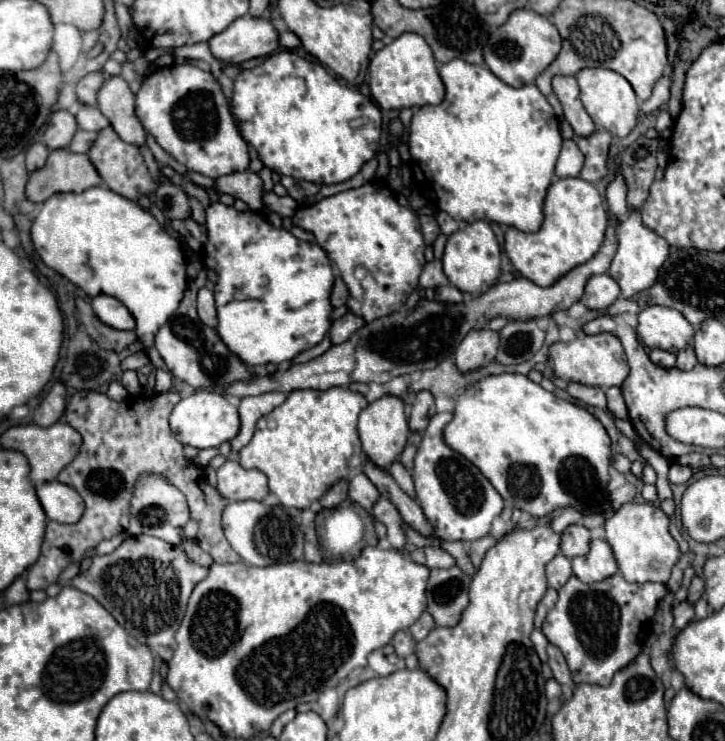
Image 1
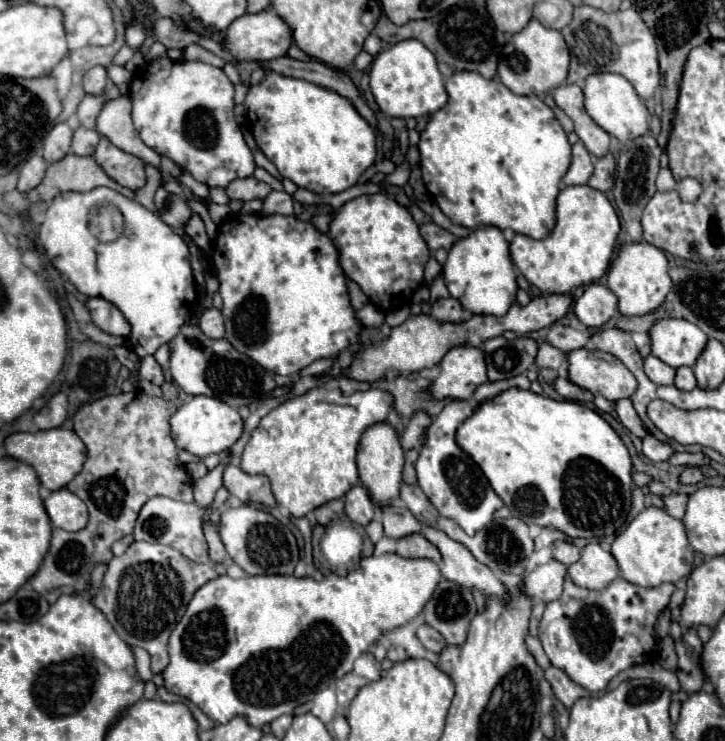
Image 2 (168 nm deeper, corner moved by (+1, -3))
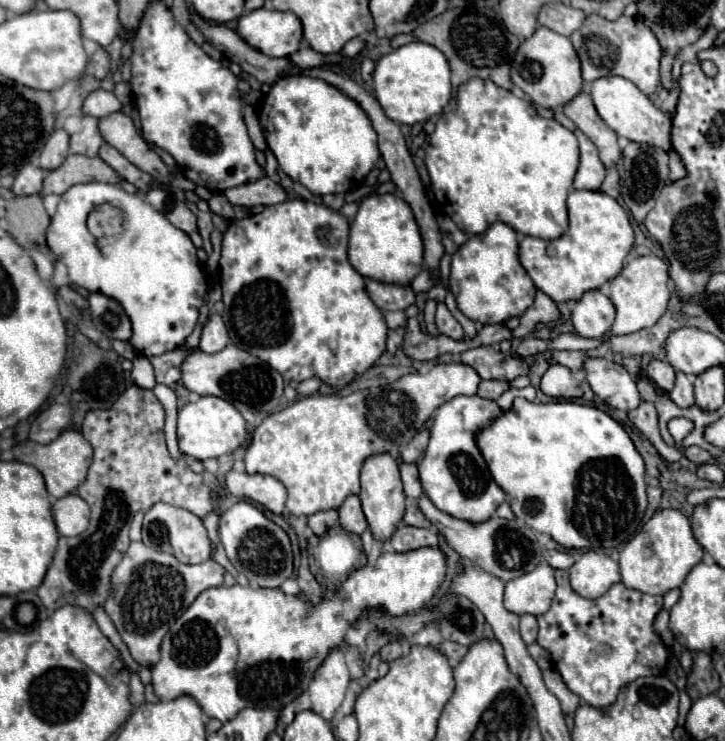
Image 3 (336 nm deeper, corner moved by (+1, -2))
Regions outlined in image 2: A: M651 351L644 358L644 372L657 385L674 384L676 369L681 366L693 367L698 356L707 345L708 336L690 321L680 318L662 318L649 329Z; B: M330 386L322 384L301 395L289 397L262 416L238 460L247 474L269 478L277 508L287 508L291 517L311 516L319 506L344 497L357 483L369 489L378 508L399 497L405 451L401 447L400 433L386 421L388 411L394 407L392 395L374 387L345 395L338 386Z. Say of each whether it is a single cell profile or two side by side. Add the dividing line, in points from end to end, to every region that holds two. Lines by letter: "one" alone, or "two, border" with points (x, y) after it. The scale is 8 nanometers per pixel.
A: two, border (650, 354), (656, 355), (676, 368)
B: two, border (385, 421), (372, 423), (360, 436), (355, 454), (357, 478), (360, 482)

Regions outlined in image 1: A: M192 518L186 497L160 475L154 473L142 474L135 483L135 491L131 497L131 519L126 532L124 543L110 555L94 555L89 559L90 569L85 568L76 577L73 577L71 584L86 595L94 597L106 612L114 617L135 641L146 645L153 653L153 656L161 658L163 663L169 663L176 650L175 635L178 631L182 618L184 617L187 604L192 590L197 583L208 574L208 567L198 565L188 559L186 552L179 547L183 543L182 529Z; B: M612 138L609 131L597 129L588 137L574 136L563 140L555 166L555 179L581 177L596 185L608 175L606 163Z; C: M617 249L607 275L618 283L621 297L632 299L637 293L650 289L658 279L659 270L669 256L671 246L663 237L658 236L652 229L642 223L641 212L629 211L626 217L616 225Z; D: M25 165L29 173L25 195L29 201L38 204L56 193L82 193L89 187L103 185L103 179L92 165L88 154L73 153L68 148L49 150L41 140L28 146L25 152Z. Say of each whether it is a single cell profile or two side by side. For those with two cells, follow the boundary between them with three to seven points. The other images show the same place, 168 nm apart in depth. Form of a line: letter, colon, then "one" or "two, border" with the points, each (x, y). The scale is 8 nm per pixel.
A: two, border (126, 536), (145, 533), (158, 536), (178, 546)
B: two, border (573, 139), (584, 158), (579, 176)
C: one
D: two, border (50, 150), (42, 167), (29, 174)

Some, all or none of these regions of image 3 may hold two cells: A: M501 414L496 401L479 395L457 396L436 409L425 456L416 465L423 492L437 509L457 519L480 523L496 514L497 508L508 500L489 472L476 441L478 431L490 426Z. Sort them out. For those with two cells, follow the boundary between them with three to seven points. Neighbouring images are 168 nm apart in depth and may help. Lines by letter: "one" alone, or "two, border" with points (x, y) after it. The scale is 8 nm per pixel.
A: one

